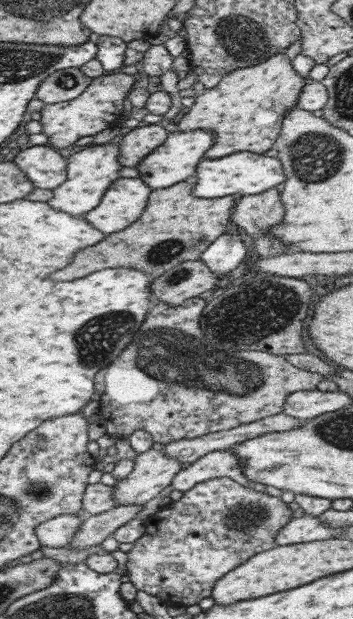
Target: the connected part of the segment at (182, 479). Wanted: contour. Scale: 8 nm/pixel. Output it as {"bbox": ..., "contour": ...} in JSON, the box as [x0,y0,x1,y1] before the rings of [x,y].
{"bbox":[171,449,248,492],"contour":[[[230,449],[210,451],[191,464],[182,465],[181,470],[173,475],[171,486],[183,492],[197,483],[220,477],[228,477],[247,486],[248,479],[239,468],[239,457]]]}

